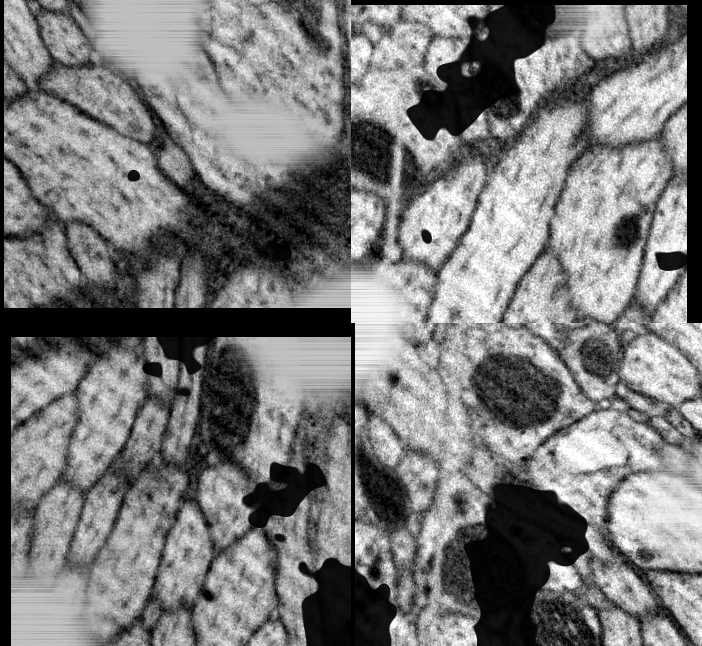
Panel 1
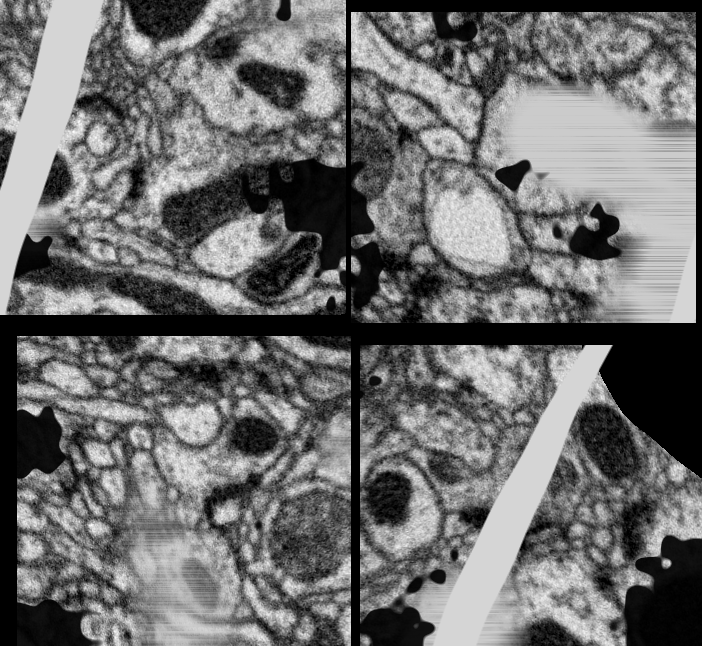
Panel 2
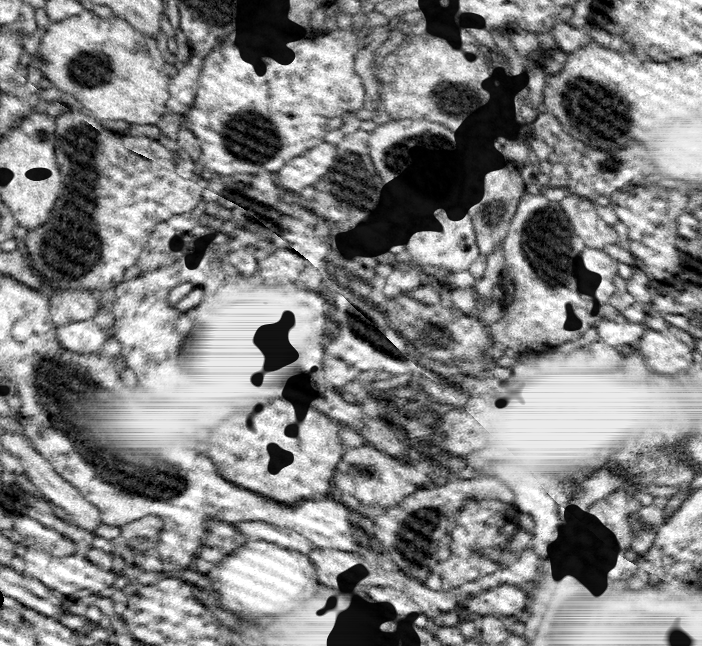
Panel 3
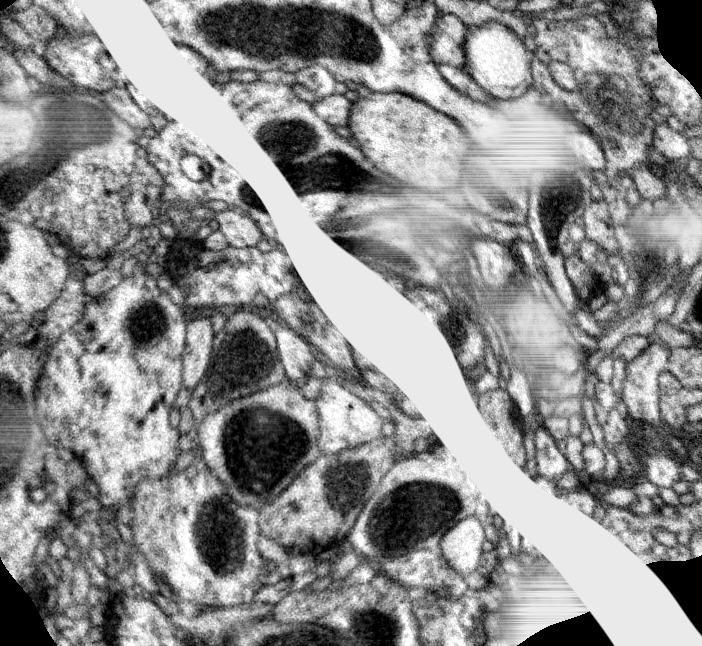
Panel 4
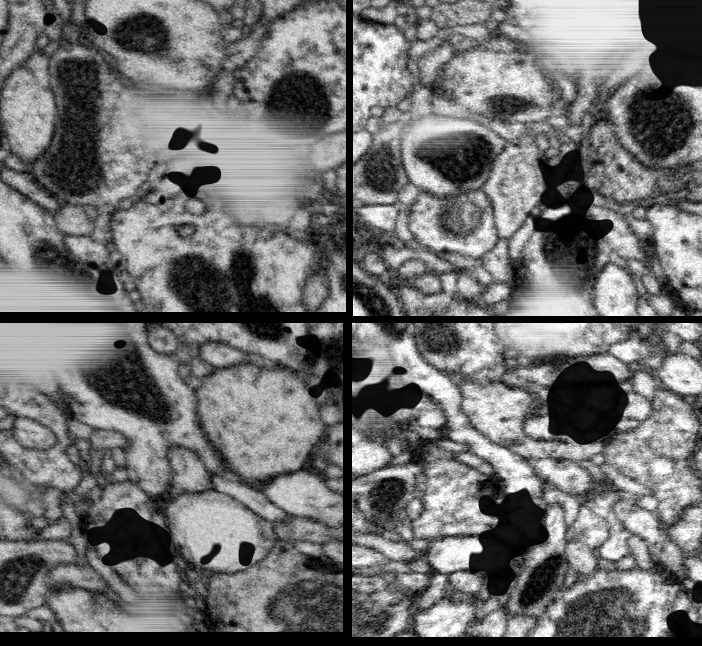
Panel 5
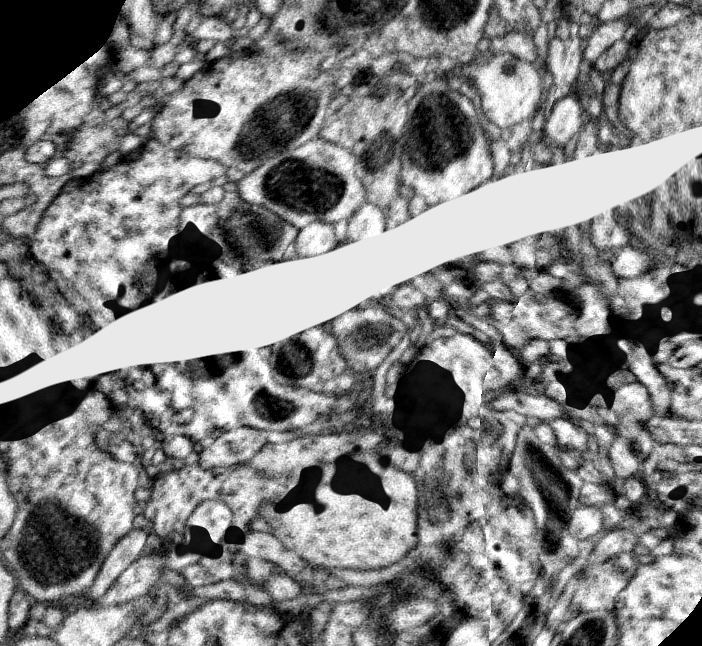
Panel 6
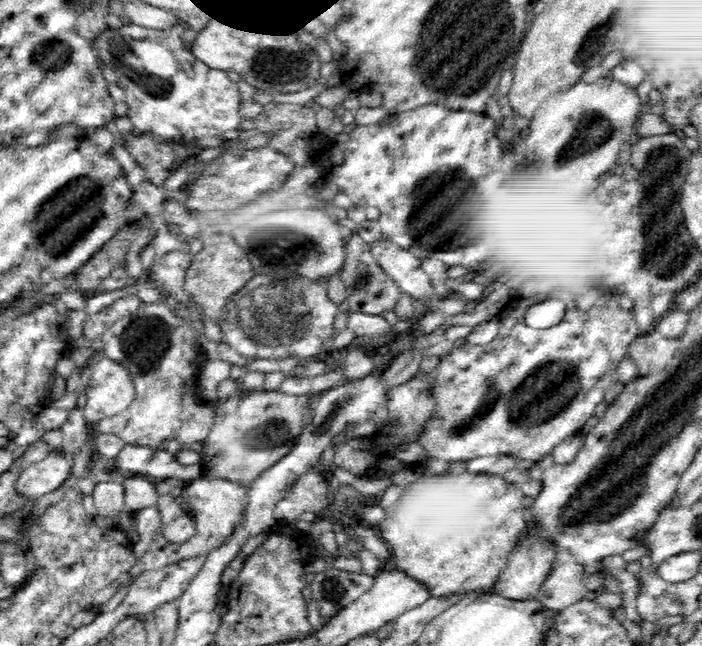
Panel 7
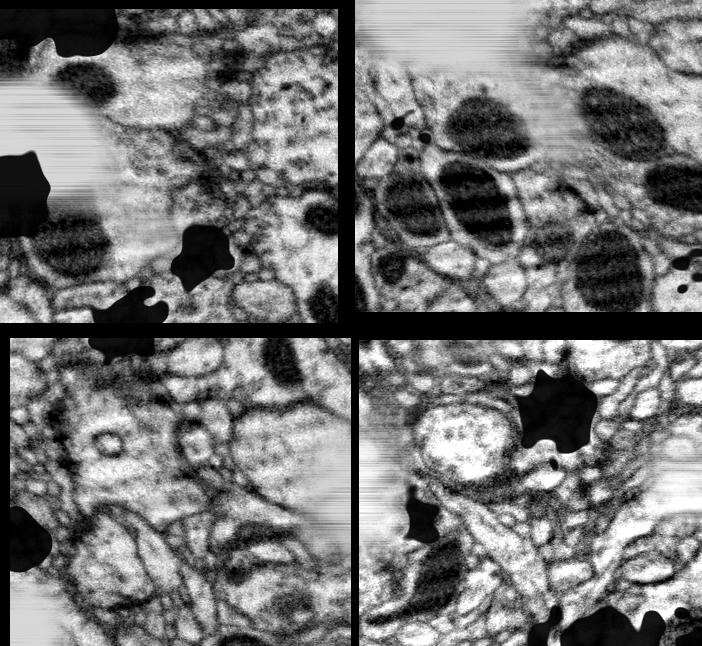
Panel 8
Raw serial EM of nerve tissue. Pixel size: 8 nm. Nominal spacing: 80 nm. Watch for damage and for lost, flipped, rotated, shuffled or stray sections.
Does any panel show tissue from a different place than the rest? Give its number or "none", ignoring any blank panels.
1

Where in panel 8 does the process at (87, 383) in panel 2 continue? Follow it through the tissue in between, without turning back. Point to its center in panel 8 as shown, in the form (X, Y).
(692, 392)

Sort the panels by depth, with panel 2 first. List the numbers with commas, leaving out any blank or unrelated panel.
2, 7, 5, 3, 4, 8, 6

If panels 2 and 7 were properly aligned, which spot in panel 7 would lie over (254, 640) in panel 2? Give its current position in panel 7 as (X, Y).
(342, 407)

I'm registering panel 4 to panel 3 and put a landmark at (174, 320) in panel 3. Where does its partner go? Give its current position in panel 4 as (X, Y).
(206, 154)

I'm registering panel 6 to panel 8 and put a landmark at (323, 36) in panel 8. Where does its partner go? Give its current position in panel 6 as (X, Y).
(61, 176)

